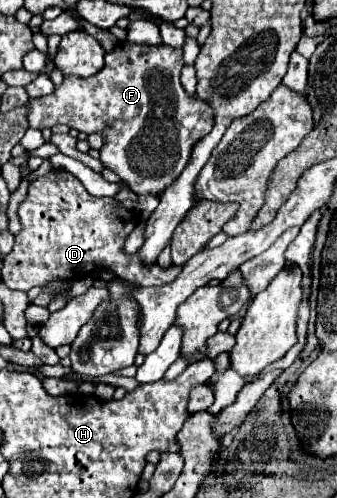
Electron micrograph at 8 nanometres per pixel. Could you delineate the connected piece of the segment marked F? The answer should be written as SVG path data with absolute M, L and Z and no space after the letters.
M122 45L106 53L104 67L86 79L68 77L46 97L26 103L28 123L34 129L68 125L82 133L100 133L104 147L100 161L126 181L134 193L160 195L188 163L192 143L212 129L208 105L188 97L180 85L182 49L168 45Z

